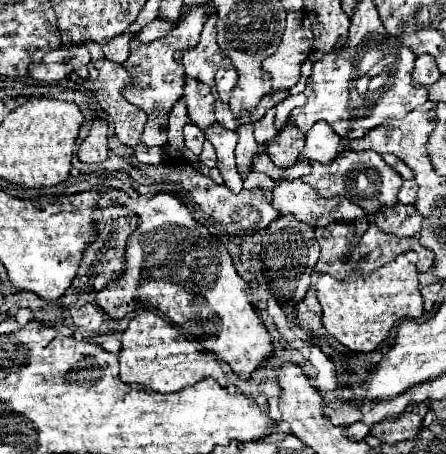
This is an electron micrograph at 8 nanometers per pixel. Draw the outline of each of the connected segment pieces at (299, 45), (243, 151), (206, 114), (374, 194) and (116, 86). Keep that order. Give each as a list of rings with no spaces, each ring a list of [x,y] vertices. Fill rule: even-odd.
[[[290,12],[286,30],[278,52],[262,62],[262,70],[268,70],[272,88],[288,90],[300,80],[300,66],[312,52],[311,22],[305,13]]]
[[[240,126],[238,134],[238,146],[236,146],[236,166],[240,170],[240,176],[246,178],[246,174],[252,170],[252,158],[260,152],[258,142],[254,140],[254,128],[252,126]]]
[[[186,78],[186,86],[184,86],[184,102],[188,108],[188,118],[190,122],[194,122],[200,130],[208,130],[210,126],[216,124],[214,118],[214,96],[212,90],[192,78]]]
[[[366,150],[366,152],[344,152],[332,164],[324,166],[320,162],[310,162],[312,172],[302,178],[306,184],[314,186],[322,196],[342,196],[356,206],[360,206],[366,214],[374,214],[382,206],[394,206],[398,200],[398,190],[402,186],[402,178],[394,168],[390,168],[380,154]]]
[[[110,60],[96,62],[96,68],[100,72],[98,78],[82,80],[82,86],[98,98],[102,110],[108,114],[116,130],[118,140],[130,148],[138,146],[146,124],[146,114],[122,96],[124,86],[130,84],[128,72],[120,64],[114,64]]]

